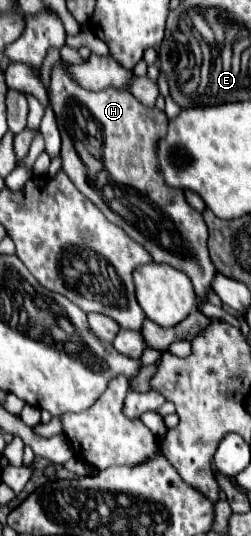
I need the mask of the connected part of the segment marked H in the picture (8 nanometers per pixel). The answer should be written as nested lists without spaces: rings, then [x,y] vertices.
[[[62,58],[52,66],[50,74],[50,86],[48,86],[48,98],[56,114],[56,124],[62,136],[62,170],[68,174],[68,178],[76,184],[76,188],[86,196],[92,198],[92,202],[104,212],[108,220],[118,224],[132,240],[142,244],[154,262],[170,264],[172,268],[178,268],[188,274],[192,280],[196,294],[206,298],[206,290],[212,284],[212,276],[216,272],[208,248],[206,248],[206,222],[198,210],[194,210],[186,198],[182,188],[168,188],[164,182],[164,176],[160,174],[158,164],[158,144],[168,132],[168,118],[158,108],[146,108],[140,104],[130,92],[108,88],[90,92],[82,88],[72,74],[68,72],[68,62]]]

